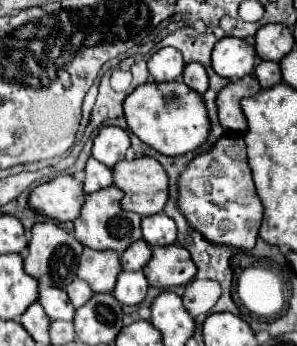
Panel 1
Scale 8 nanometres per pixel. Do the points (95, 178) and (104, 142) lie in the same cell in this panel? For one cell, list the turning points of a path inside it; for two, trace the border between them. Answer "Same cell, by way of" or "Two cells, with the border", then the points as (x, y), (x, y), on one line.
Two cells, with the border (92, 157), (96, 158), (96, 160), (99, 160), (100, 162), (102, 162), (102, 164), (105, 164), (106, 166), (109, 166), (111, 169), (113, 169)

